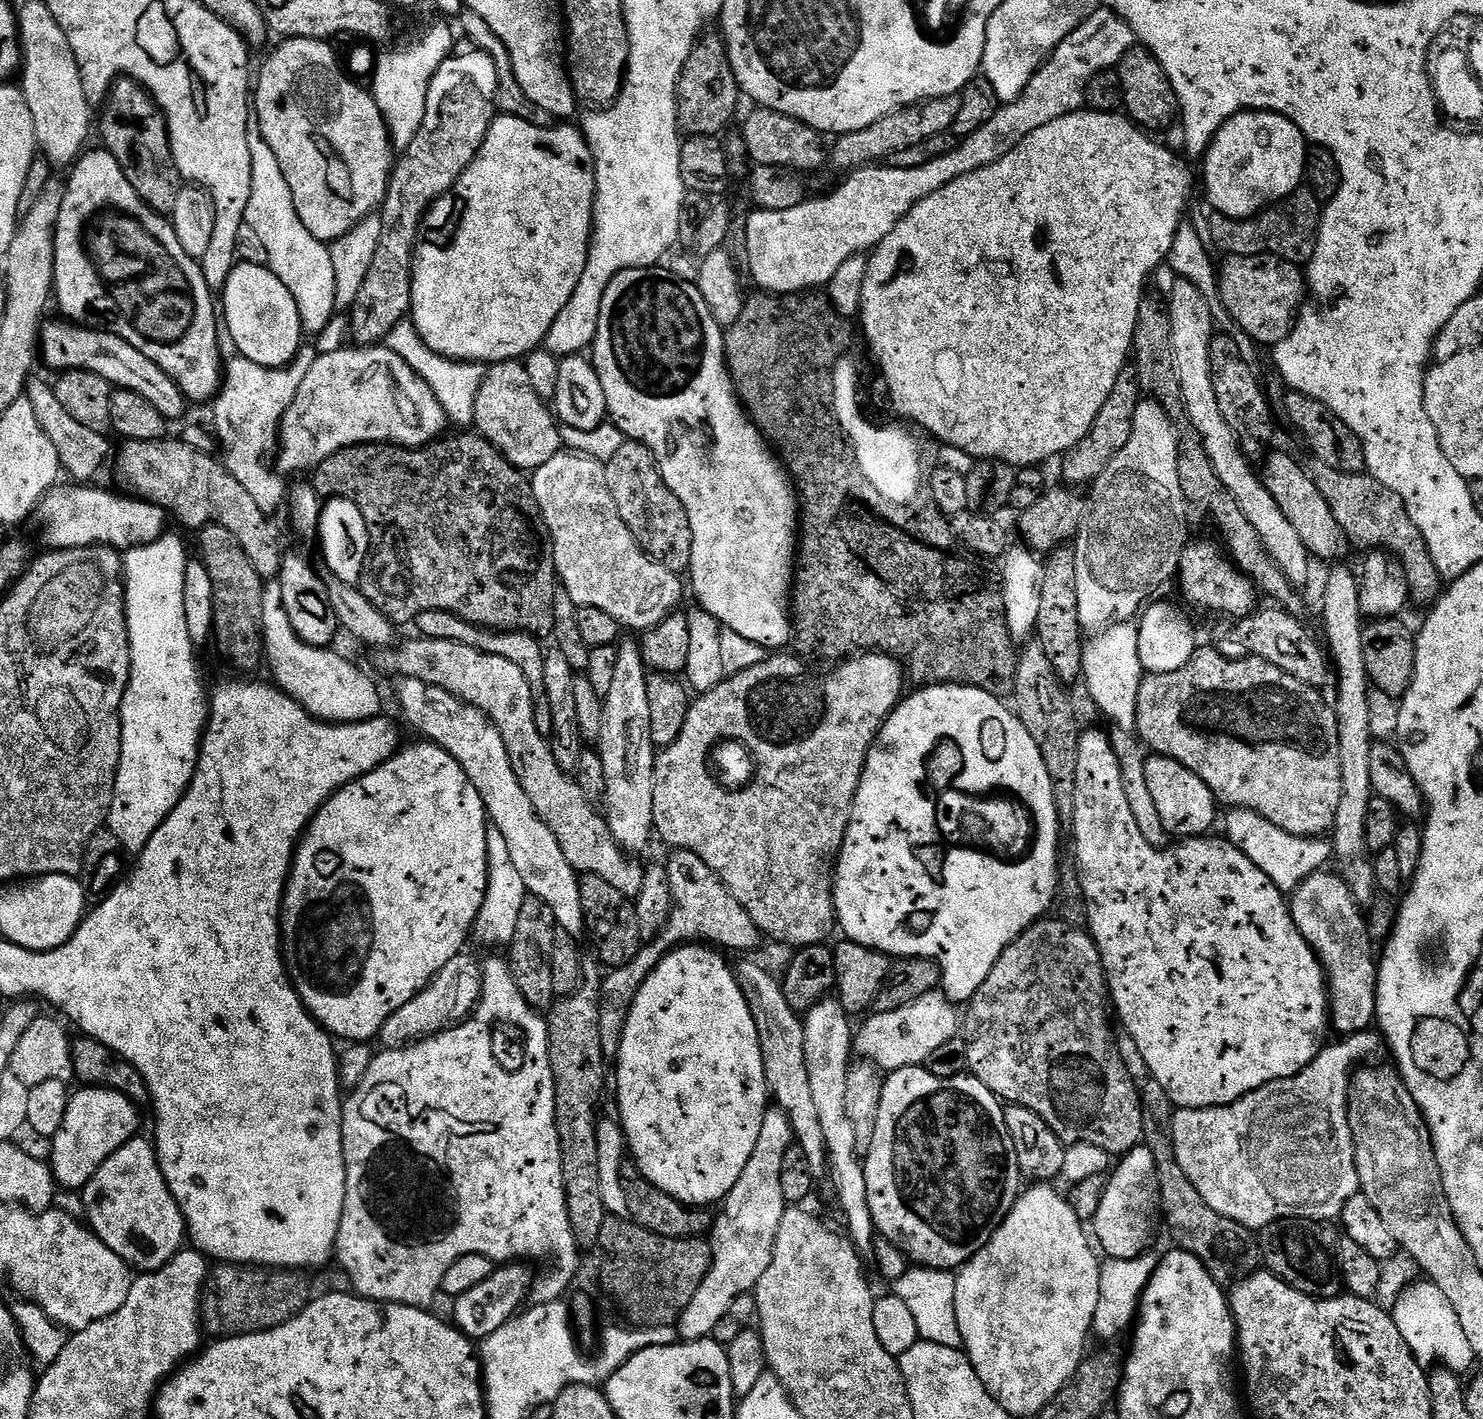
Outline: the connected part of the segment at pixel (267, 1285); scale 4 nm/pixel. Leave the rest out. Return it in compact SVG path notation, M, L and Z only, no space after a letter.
M217 1263L209 1271L200 1295L203 1331L212 1338L249 1336L290 1322L310 1302L308 1284L300 1276L296 1270Z

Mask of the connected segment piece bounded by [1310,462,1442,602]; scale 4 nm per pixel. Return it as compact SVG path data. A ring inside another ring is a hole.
M1316 462L1310 468L1312 481L1322 490L1322 498L1330 502L1330 510L1334 510L1334 518L1338 518L1338 526L1342 526L1348 535L1349 545L1356 544L1363 550L1387 550L1397 556L1406 570L1406 578L1413 601L1435 601L1442 591L1442 581L1434 566L1434 558L1430 558L1428 543L1422 538L1418 526L1410 518L1402 498L1394 494L1382 482L1364 472L1339 472L1325 464Z

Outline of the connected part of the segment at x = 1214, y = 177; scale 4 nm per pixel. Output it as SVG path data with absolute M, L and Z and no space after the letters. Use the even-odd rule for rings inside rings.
M1249 112L1234 114L1216 132L1202 157L1204 164L1204 192L1213 213L1231 220L1251 220L1269 206L1275 206L1288 199L1297 188L1305 183L1304 167L1310 145L1304 139L1302 130L1290 118L1277 112Z

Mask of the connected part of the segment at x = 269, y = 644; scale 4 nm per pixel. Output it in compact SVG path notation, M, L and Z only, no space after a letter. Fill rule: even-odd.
M272 578L262 590L262 614L260 615L262 648L266 660L272 663L275 683L281 692L296 700L316 720L326 724L354 724L381 715L380 692L376 684L360 668L328 648L315 648L294 634L290 618L282 606L282 586L279 579Z

